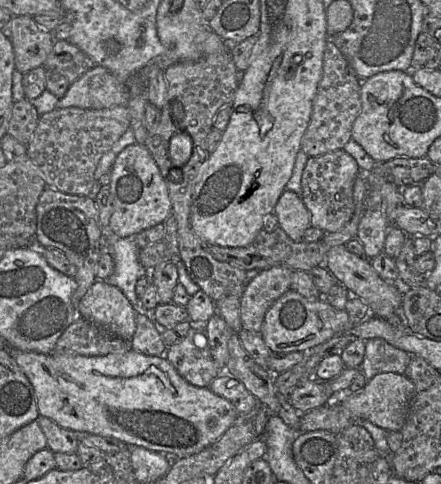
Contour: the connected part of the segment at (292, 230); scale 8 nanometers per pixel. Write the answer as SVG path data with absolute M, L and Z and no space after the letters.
M284 190L273 213L278 218L278 226L289 238L294 242L303 242L303 234L311 223L310 213L299 195L293 191Z

